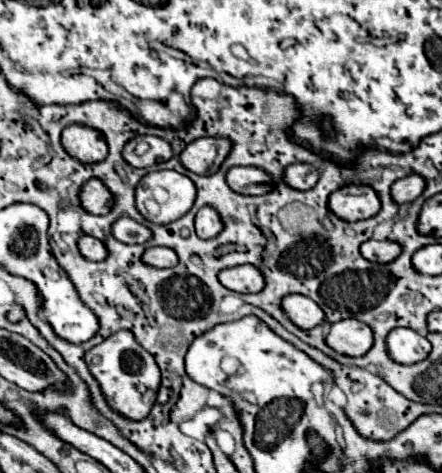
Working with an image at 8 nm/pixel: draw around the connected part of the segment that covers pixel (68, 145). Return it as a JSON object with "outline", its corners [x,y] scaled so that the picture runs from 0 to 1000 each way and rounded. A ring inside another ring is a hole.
{"outline":[[[190,264],[149,268],[140,277],[140,311],[181,345],[222,345],[244,328],[244,311],[231,285]]]}

